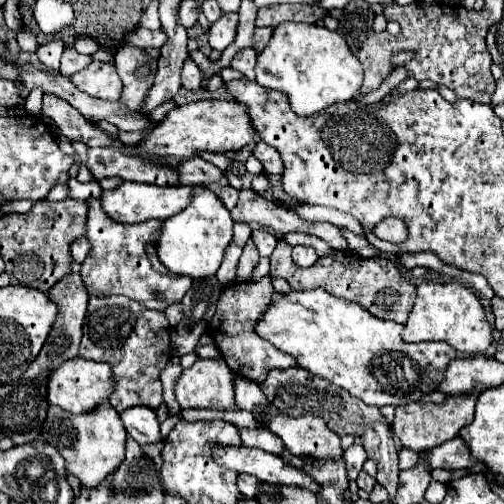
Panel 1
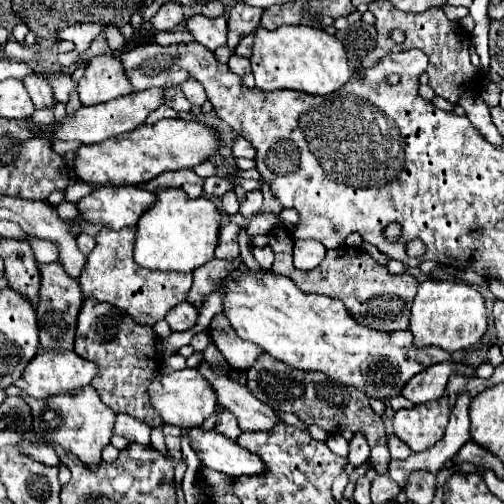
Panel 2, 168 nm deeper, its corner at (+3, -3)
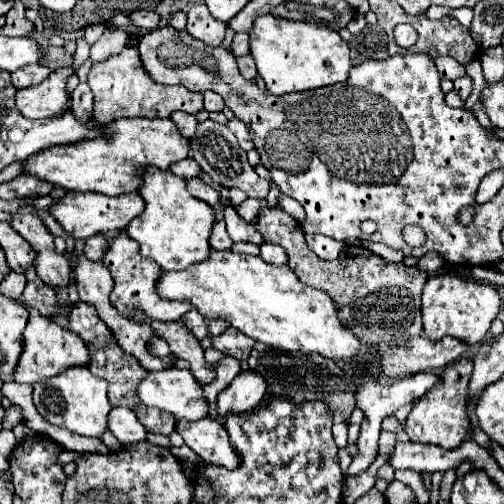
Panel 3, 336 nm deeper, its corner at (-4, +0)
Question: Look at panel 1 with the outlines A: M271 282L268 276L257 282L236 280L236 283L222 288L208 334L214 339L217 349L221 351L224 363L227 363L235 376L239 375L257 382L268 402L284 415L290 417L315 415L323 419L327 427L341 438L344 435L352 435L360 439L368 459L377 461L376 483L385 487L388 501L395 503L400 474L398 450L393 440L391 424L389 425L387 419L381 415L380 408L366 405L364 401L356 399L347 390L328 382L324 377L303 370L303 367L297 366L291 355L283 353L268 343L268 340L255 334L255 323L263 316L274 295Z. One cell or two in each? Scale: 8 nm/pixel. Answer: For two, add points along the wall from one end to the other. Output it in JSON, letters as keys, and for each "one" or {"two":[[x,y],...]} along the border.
{"A":{"two":[[296,364],[272,369],[259,384]]}}

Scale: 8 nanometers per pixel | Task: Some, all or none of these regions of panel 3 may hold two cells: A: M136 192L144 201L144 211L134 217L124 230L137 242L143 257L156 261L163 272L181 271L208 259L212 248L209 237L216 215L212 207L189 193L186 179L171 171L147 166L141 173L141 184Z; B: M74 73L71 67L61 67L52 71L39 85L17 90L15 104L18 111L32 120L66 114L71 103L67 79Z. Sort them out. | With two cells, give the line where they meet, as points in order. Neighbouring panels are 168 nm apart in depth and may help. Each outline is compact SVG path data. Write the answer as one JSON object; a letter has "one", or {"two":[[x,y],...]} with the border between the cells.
{"A":"one","B":"one"}

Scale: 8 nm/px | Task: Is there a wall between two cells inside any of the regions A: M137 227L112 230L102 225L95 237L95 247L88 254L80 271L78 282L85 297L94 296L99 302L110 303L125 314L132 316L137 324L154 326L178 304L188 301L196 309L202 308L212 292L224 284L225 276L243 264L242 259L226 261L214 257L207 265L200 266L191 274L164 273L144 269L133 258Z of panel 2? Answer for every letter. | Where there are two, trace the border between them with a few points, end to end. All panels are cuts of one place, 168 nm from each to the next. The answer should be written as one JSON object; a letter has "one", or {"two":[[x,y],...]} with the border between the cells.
{"A":{"two":[[193,273],[191,285],[185,297],[186,300]]}}

